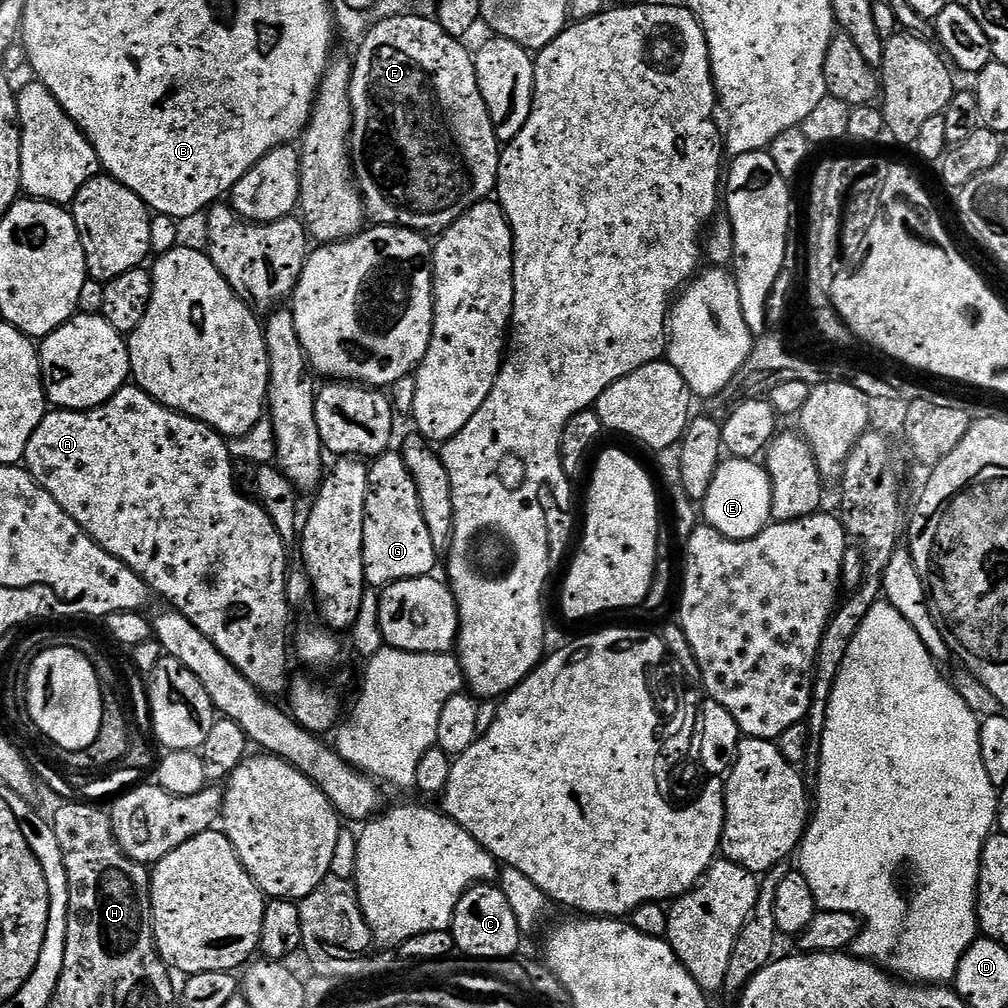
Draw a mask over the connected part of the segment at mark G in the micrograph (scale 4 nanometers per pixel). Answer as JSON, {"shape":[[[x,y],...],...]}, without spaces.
{"shape":[[[389,450],[373,459],[368,477],[366,522],[362,530],[365,585],[383,590],[399,580],[433,575],[437,571],[438,550],[434,546],[434,538],[430,538],[426,518],[422,516],[418,486],[414,486],[414,478],[410,478],[410,470],[406,470],[406,462],[399,451]]]}

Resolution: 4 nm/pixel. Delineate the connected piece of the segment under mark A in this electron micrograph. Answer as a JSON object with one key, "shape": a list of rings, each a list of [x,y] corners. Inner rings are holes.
{"shape":[[[125,386],[114,394],[102,406],[90,408],[87,412],[69,412],[67,410],[49,410],[42,418],[38,430],[30,438],[26,446],[22,464],[28,469],[28,473],[38,481],[49,494],[78,522],[78,526],[93,540],[98,546],[102,546],[114,558],[118,558],[130,570],[134,570],[141,578],[148,583],[149,589],[156,592],[164,600],[169,600],[171,607],[182,613],[226,658],[230,658],[233,666],[250,681],[251,684],[264,693],[269,698],[276,698],[276,695],[283,693],[290,683],[288,676],[288,656],[290,660],[290,632],[288,636],[288,577],[290,567],[288,568],[289,545],[284,544],[282,535],[275,528],[270,514],[260,502],[255,499],[247,500],[242,493],[236,489],[236,476],[232,473],[234,459],[228,449],[229,441],[215,432],[206,422],[198,422],[194,418],[184,416],[180,412],[175,412],[166,407],[165,404],[159,404],[150,394],[146,394],[138,387]]]}

